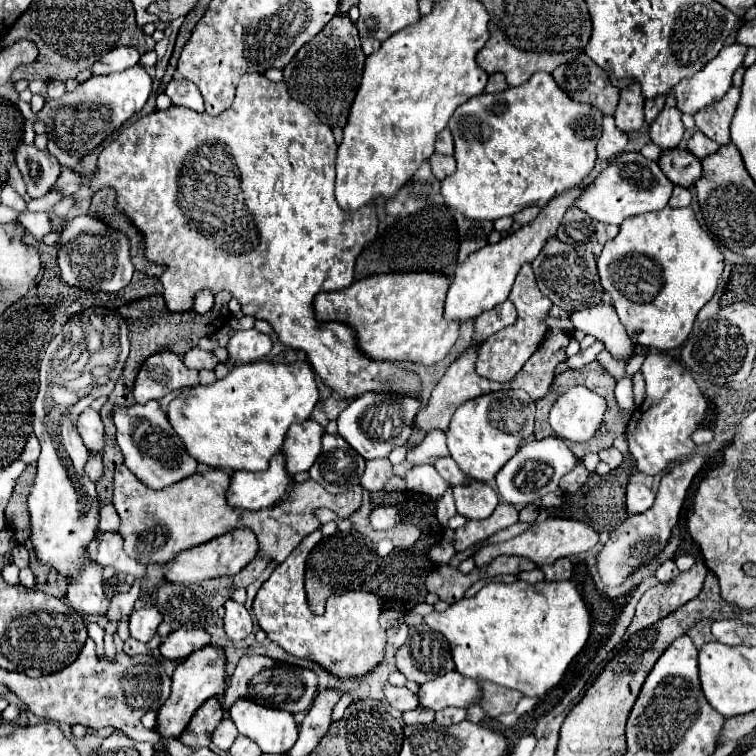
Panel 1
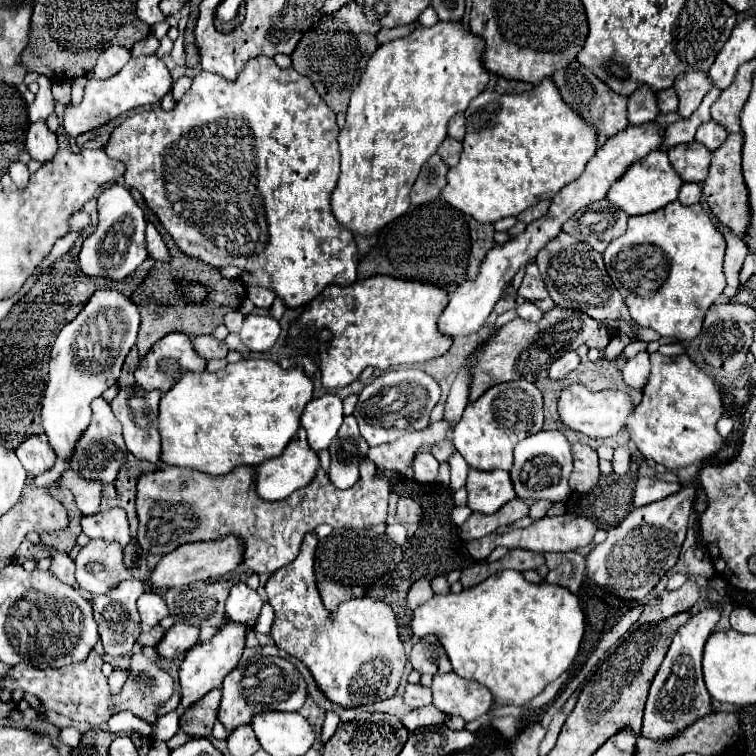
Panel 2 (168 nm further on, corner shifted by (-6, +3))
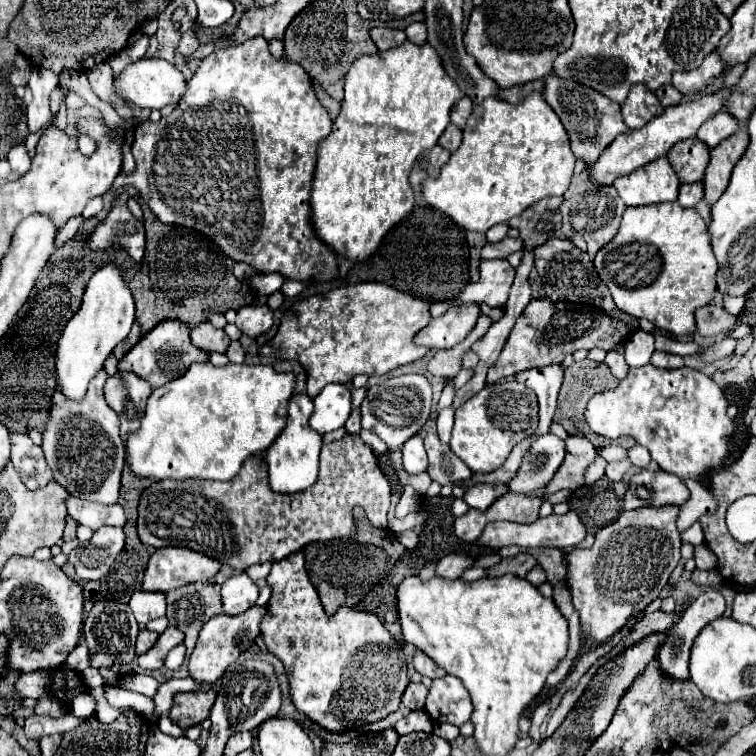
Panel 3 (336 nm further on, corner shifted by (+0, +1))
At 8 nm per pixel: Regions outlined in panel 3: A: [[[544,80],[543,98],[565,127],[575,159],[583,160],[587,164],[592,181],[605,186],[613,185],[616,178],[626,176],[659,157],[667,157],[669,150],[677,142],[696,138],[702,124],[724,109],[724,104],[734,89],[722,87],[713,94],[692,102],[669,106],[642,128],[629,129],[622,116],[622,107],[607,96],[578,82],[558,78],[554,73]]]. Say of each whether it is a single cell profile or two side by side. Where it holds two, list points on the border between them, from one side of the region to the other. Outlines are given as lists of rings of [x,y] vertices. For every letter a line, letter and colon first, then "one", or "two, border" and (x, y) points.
A: two, border (630, 130), (620, 133), (588, 169)

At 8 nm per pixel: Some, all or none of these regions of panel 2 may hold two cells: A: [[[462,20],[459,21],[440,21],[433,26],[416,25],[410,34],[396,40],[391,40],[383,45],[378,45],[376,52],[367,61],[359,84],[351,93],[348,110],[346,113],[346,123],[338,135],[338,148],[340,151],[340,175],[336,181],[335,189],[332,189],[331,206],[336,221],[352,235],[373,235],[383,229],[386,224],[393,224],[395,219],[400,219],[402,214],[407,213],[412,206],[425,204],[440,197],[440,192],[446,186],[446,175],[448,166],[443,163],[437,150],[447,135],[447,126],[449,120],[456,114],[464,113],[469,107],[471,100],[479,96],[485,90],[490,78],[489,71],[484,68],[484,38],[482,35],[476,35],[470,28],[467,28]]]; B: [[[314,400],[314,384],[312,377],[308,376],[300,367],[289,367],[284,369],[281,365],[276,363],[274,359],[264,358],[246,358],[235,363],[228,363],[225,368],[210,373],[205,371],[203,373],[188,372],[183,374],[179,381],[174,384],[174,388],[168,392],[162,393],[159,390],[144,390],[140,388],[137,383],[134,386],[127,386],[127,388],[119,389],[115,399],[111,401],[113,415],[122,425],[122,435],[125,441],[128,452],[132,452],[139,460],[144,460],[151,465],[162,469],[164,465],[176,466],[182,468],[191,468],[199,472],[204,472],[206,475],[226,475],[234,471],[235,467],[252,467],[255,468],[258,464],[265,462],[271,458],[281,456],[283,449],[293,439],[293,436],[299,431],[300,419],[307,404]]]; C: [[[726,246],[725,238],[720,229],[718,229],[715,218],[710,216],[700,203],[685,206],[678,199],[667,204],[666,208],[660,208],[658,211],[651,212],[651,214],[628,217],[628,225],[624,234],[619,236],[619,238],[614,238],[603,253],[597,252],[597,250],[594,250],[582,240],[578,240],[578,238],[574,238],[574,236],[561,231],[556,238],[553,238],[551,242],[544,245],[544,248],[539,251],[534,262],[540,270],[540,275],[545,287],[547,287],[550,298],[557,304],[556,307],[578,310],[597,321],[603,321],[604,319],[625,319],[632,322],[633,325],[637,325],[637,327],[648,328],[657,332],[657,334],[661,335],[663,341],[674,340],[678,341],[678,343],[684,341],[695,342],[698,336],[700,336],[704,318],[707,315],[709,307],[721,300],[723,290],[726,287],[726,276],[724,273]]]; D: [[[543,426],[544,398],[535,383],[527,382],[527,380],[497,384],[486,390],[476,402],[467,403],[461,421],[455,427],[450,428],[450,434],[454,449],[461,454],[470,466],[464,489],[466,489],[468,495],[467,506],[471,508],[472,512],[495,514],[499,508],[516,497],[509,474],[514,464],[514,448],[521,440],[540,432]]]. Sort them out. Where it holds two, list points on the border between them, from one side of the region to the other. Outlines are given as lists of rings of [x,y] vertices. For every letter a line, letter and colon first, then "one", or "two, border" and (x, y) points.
A: two, border (436, 153), (426, 160), (411, 186), (409, 199), (413, 205)
B: two, border (162, 393), (158, 401), (157, 417), (161, 442), (159, 459), (164, 464)
C: two, border (602, 253), (604, 268), (620, 294), (631, 321)
D: two, border (470, 468), (473, 467), (479, 470), (502, 469), (508, 471)

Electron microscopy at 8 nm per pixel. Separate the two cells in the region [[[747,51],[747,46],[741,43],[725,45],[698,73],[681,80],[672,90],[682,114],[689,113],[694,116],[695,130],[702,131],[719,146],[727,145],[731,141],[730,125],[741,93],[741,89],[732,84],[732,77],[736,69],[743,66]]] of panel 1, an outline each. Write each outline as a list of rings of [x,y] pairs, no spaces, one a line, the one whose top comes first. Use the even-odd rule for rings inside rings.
[[[735,42],[731,43],[731,45],[725,45],[721,48],[719,54],[714,59],[710,59],[709,63],[700,69],[698,73],[677,83],[673,87],[672,93],[676,97],[677,107],[680,108],[682,114],[689,113],[694,116],[701,108],[716,103],[727,94],[732,85],[733,74],[735,74],[738,67],[743,66],[747,51],[747,46],[741,45],[741,43]]]
[[[732,84],[727,94],[716,103],[701,108],[695,113],[695,130],[702,131],[706,137],[715,140],[719,146],[730,143],[730,125],[741,89]]]

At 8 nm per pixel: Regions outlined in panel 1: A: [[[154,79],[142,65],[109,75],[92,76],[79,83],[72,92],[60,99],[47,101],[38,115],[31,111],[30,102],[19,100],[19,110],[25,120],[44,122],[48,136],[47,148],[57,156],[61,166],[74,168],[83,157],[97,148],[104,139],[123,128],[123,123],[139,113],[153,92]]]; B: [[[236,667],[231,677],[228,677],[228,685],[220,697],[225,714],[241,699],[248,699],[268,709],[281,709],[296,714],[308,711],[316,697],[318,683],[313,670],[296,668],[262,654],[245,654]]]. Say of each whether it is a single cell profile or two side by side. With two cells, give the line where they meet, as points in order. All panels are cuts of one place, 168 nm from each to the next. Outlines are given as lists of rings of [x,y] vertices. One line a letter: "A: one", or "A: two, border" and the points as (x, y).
A: one
B: one

